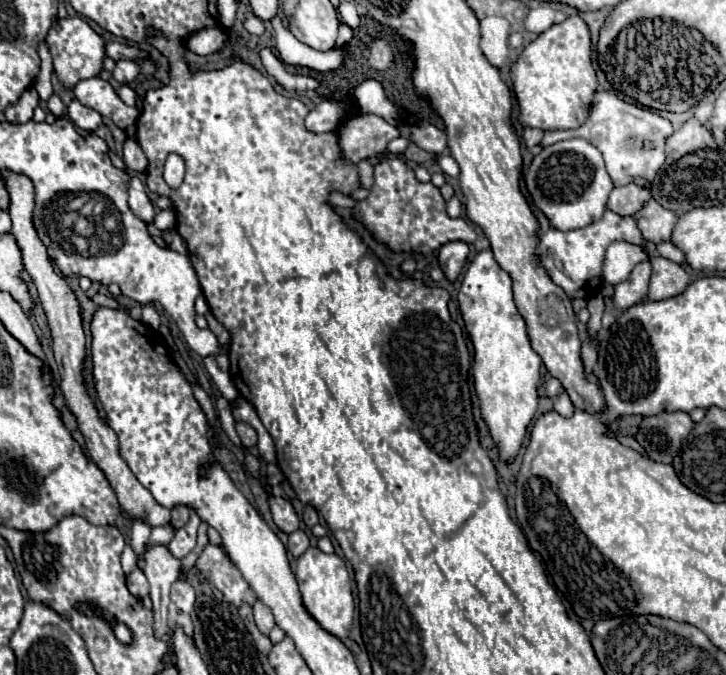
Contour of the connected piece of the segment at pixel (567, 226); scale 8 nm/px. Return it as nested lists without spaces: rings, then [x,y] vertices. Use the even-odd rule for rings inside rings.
[[[568,139],[544,147],[532,159],[524,181],[534,205],[558,231],[582,229],[598,221],[606,211],[606,201],[614,187],[610,175],[606,173],[600,151],[586,139]]]

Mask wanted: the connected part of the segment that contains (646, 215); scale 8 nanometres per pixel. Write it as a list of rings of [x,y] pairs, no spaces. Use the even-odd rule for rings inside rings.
[[[650,199],[650,203],[642,205],[642,211],[634,215],[636,225],[646,241],[660,243],[660,241],[670,241],[672,229],[676,225],[676,215],[668,209],[664,209],[660,203]]]

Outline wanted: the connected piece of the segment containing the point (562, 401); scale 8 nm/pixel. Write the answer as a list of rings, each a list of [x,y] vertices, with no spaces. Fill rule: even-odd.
[[[564,391],[562,395],[558,395],[558,399],[554,401],[554,411],[556,413],[560,413],[562,417],[570,417],[570,415],[574,415],[574,403],[570,401],[570,397],[568,397],[568,393]]]

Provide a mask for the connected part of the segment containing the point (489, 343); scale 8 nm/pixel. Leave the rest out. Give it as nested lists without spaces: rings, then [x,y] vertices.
[[[480,251],[474,261],[468,265],[462,287],[458,291],[458,305],[462,311],[462,319],[468,331],[468,337],[474,345],[474,365],[472,365],[472,375],[474,375],[474,389],[480,399],[480,411],[482,419],[486,421],[488,435],[492,437],[494,445],[500,451],[500,457],[506,463],[512,463],[514,457],[520,453],[520,447],[524,443],[526,431],[530,421],[534,419],[538,411],[538,381],[540,381],[540,367],[542,361],[538,353],[530,347],[528,335],[526,335],[526,325],[524,319],[520,317],[514,299],[512,299],[512,279],[510,275],[494,261],[492,251]]]

